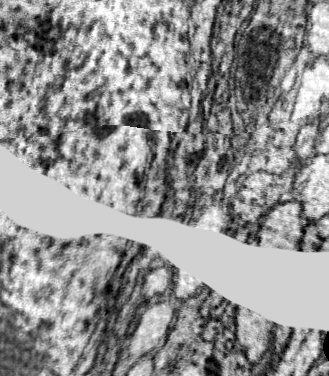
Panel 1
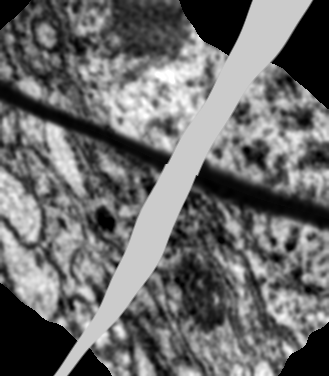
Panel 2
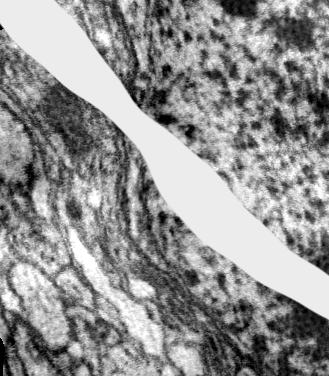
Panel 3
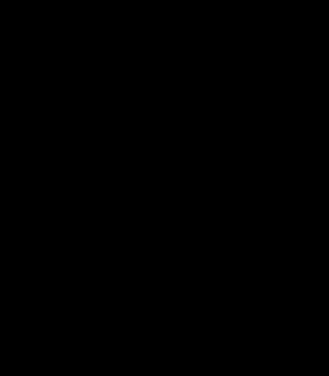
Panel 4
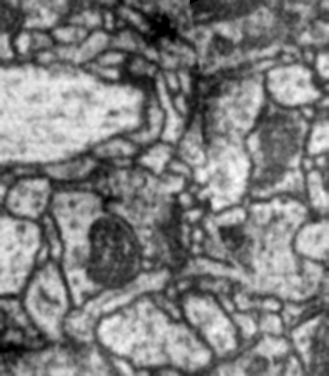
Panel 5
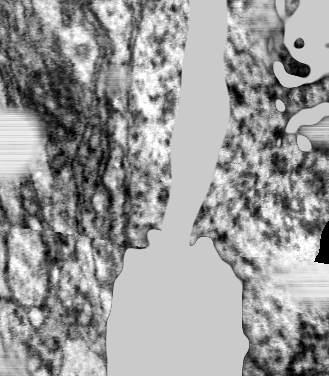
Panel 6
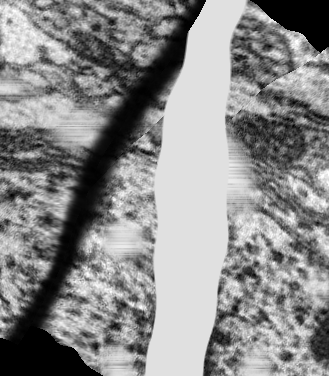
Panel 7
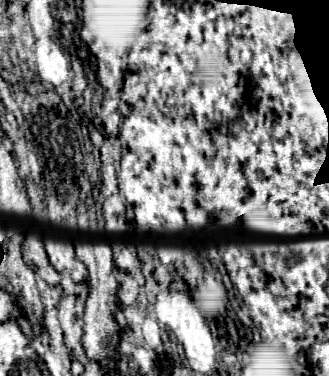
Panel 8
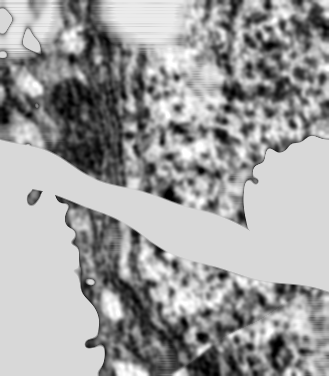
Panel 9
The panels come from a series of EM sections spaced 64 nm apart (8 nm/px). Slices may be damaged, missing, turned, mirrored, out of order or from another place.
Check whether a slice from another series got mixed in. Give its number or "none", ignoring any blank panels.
5

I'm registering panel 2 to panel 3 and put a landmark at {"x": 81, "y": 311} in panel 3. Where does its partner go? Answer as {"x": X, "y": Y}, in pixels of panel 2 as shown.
{"x": 20, "y": 165}

